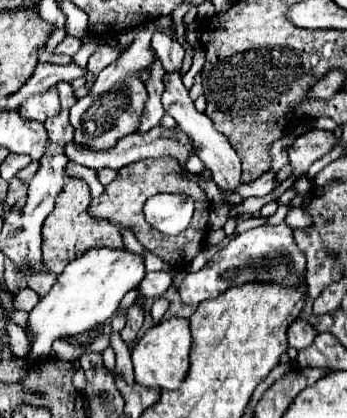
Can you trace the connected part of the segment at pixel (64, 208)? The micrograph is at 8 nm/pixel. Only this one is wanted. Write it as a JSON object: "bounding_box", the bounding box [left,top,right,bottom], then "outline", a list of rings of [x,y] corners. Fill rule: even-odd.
{"bounding_box":[41,177,123,273],"outline":[[[71,177],[69,183],[63,187],[61,195],[55,199],[55,209],[43,223],[41,237],[43,237],[43,265],[51,273],[61,273],[67,263],[81,257],[89,247],[123,247],[123,239],[117,227],[109,221],[97,221],[87,213],[91,195],[87,183],[81,179]]]}

